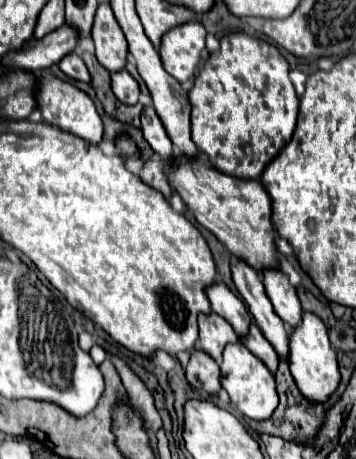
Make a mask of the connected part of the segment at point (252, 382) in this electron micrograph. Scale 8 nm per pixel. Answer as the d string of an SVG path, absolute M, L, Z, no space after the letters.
M240 342L226 346L220 368L222 368L222 388L228 392L230 400L236 404L240 414L252 420L268 420L274 408L278 406L276 382L274 376L268 372L268 368Z

